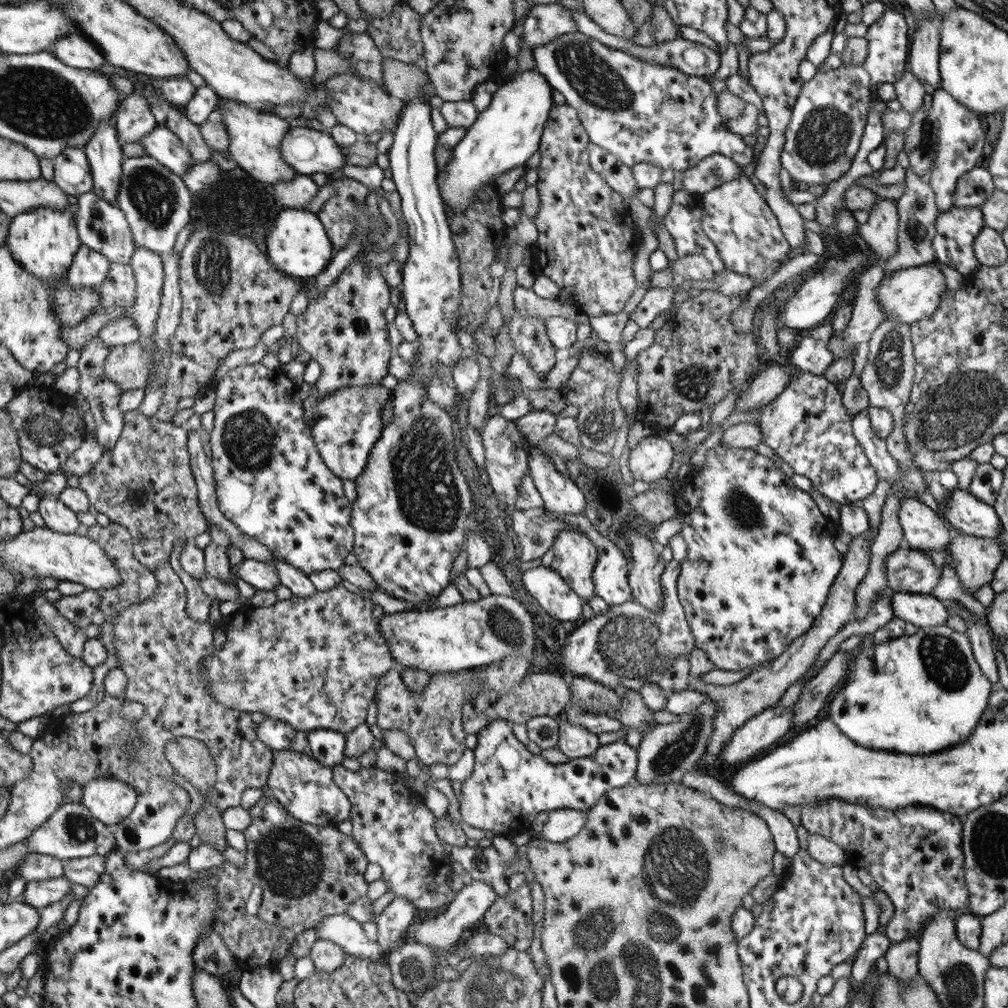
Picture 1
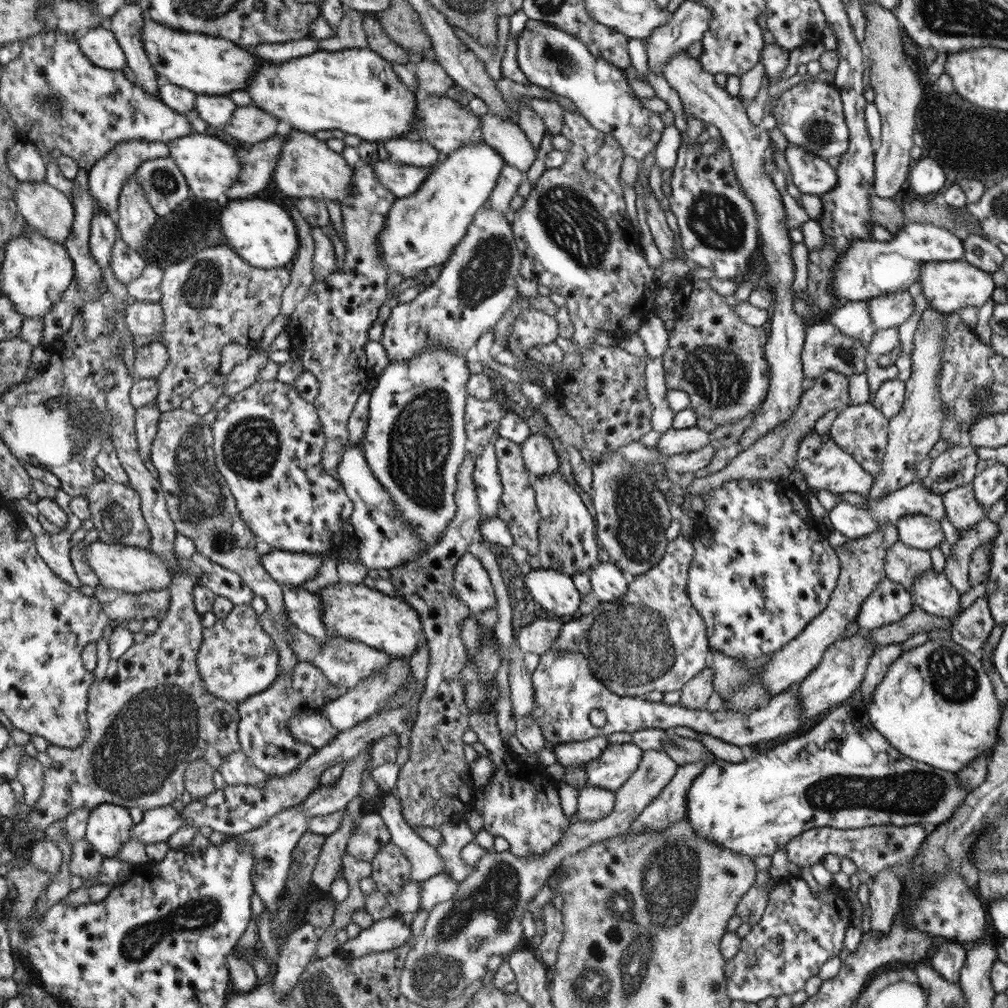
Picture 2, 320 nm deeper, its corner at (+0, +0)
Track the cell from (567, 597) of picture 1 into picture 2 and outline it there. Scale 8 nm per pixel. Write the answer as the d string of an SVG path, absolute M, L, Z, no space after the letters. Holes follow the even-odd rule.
M532 569L525 576L525 588L529 591L530 602L558 616L573 615L582 602L581 591L573 578L559 570Z

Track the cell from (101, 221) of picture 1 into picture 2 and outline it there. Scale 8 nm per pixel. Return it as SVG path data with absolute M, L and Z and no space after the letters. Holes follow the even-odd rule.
M120 237L117 238L112 248L110 262L114 277L118 282L122 282L126 286L140 278L142 271L148 266L147 262L126 245Z

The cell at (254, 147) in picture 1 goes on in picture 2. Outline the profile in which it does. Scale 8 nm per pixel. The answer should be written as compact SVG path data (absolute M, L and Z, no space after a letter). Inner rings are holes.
M295 129L295 132L290 131L284 135L287 136L287 141L272 178L277 190L290 198L305 197L342 204L350 193L356 171L349 165L345 155L335 151L327 142L317 139L312 133Z

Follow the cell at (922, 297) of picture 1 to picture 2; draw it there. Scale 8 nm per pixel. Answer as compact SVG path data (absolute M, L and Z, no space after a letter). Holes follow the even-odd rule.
M928 262L920 270L918 281L921 281L923 293L930 307L943 313L954 313L966 306L980 309L991 299L996 287L991 274L983 272L968 262Z

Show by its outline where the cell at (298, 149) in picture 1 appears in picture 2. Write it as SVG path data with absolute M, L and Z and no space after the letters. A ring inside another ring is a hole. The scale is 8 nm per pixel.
M389 158L373 160L370 165L373 166L373 171L376 171L382 186L390 190L396 199L410 197L418 191L434 167L402 164Z

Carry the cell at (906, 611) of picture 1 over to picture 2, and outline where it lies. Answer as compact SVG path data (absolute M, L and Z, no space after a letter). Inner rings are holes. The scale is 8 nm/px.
M886 578L866 597L857 614L860 633L903 619L914 604L912 594L901 584Z

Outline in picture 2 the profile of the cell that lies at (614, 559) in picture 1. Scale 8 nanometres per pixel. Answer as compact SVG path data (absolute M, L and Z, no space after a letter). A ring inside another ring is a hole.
M610 561L598 563L592 568L589 576L591 592L601 602L612 602L626 594L626 580L622 576L622 569Z

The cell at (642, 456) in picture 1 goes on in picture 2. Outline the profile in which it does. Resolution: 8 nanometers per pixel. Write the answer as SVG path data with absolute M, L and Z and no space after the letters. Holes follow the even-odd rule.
M697 426L685 429L670 428L663 432L657 444L657 449L663 455L675 455L704 449L711 438L709 431L702 430Z

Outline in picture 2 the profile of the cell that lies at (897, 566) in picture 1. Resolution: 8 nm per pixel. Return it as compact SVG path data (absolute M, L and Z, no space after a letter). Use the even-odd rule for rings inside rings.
M943 571L923 572L912 586L912 598L928 614L956 618L960 608L961 592L947 579Z

